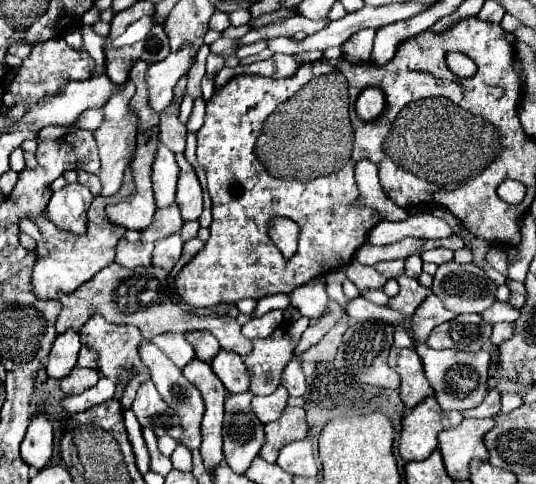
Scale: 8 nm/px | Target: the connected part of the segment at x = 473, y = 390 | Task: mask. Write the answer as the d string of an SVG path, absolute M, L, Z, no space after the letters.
M414 338L414 350L422 358L426 378L430 380L430 386L434 388L434 396L442 410L468 410L476 408L486 392L486 380L488 380L488 364L490 364L490 352L478 350L478 352L462 352L462 350L434 350Z

